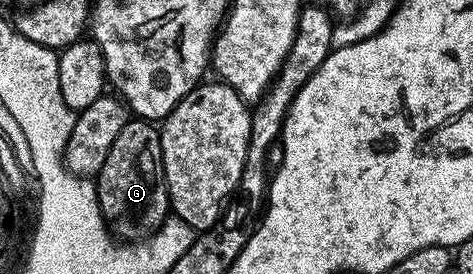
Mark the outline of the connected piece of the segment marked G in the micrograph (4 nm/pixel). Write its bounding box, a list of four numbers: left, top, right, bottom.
[94,118,171,240]

